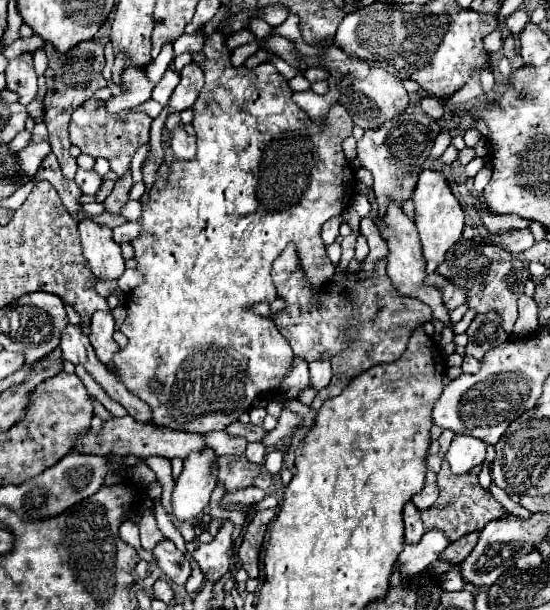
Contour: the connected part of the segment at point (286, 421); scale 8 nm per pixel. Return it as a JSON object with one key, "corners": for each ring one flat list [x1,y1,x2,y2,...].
{"corners":[[283,409,281,417,279,417,279,425,269,435,265,435,265,439,261,439,261,443,265,447,273,447,279,439,283,439,285,435,291,435,297,427,299,427,299,417,289,413,289,409]]}

